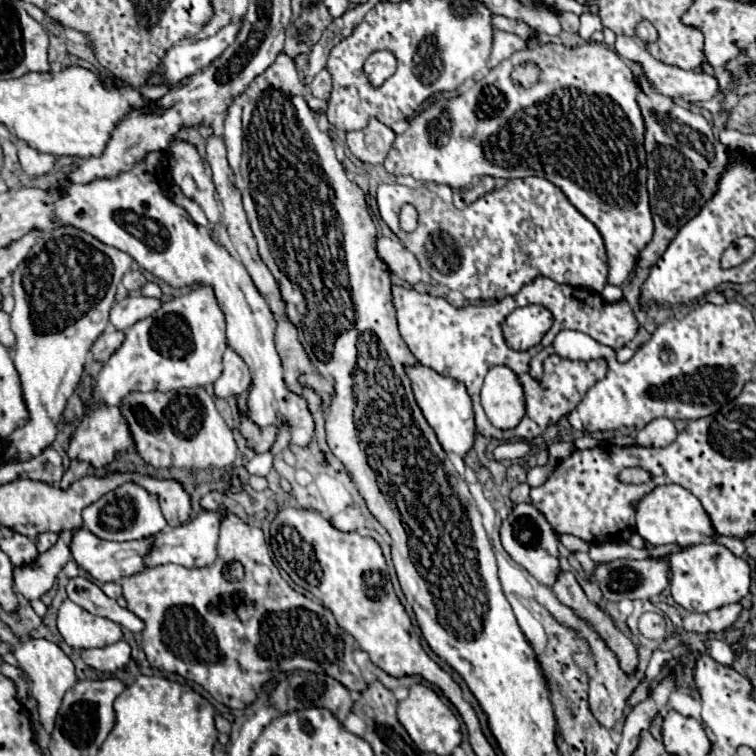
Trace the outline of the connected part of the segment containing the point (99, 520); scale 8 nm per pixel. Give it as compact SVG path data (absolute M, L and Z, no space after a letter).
M124 483L106 495L102 495L96 503L88 505L82 511L84 525L100 539L108 541L130 541L130 539L140 539L148 535L156 535L168 527L166 519L162 517L160 503L156 495L150 495L144 487L138 483Z

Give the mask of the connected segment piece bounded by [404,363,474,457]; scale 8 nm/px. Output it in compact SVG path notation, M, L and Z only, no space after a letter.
M422 363L412 365L412 367L404 367L404 371L410 377L416 403L418 403L422 415L426 417L428 425L434 429L444 451L452 451L452 453L464 457L472 449L472 443L474 443L472 401L464 389L464 385L456 379L450 379L450 377L436 373L430 367L424 367Z

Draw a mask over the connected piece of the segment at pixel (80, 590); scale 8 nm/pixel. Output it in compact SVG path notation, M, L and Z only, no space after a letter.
M72 577L66 585L66 593L68 593L68 599L74 601L76 605L84 607L94 615L112 619L114 623L130 629L132 633L140 633L144 629L144 623L140 621L140 617L136 617L128 609L122 609L114 599L104 595L104 591L98 585L94 585L84 577Z

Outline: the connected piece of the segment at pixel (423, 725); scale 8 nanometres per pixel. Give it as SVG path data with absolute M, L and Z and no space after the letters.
M416 683L410 687L408 699L398 703L398 717L412 741L416 743L418 749L424 749L426 753L438 753L438 755L450 755L456 745L462 741L462 731L460 731L460 721L452 713L452 709L442 701L442 697L432 689L422 683Z

